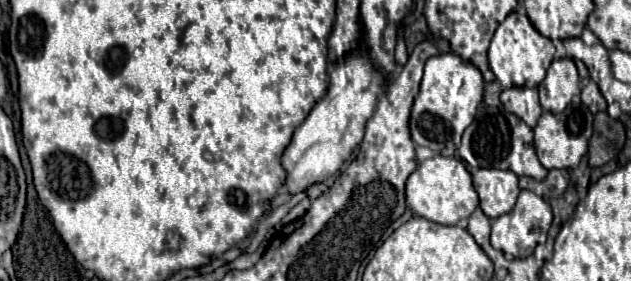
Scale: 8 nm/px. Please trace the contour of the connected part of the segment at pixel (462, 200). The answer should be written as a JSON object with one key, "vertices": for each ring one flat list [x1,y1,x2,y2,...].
{"vertices":[[436,155,416,167,416,171,406,181,406,205,420,217,440,223,456,225,460,219,470,217,478,207,478,195,472,187,472,177,458,157]]}

